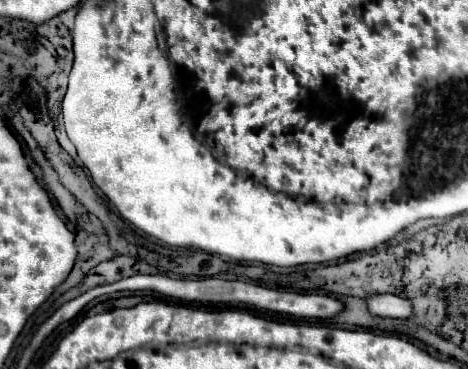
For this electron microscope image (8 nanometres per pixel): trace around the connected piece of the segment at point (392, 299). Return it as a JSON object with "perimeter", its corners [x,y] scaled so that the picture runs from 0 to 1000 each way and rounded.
{"perimeter":[[[803,797],[786,813],[786,835],[803,856],[821,862],[859,862],[872,867],[885,856],[885,835],[872,808],[846,797]]]}

